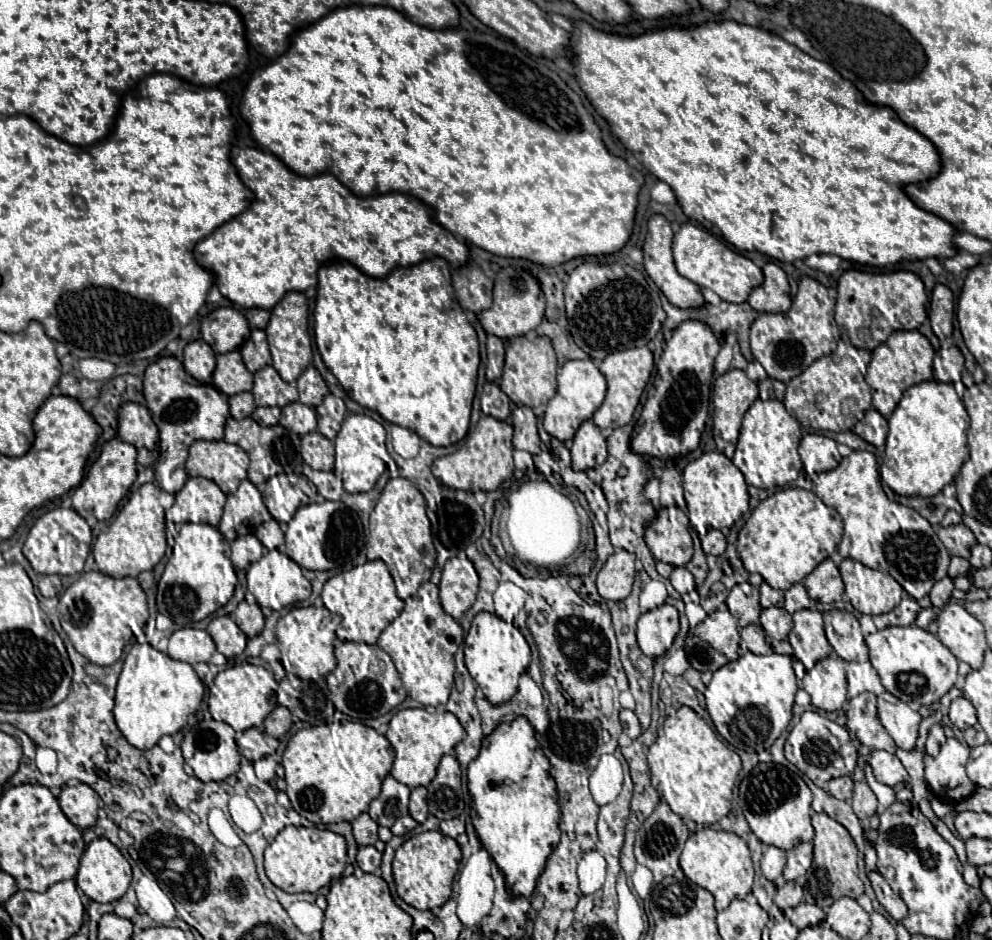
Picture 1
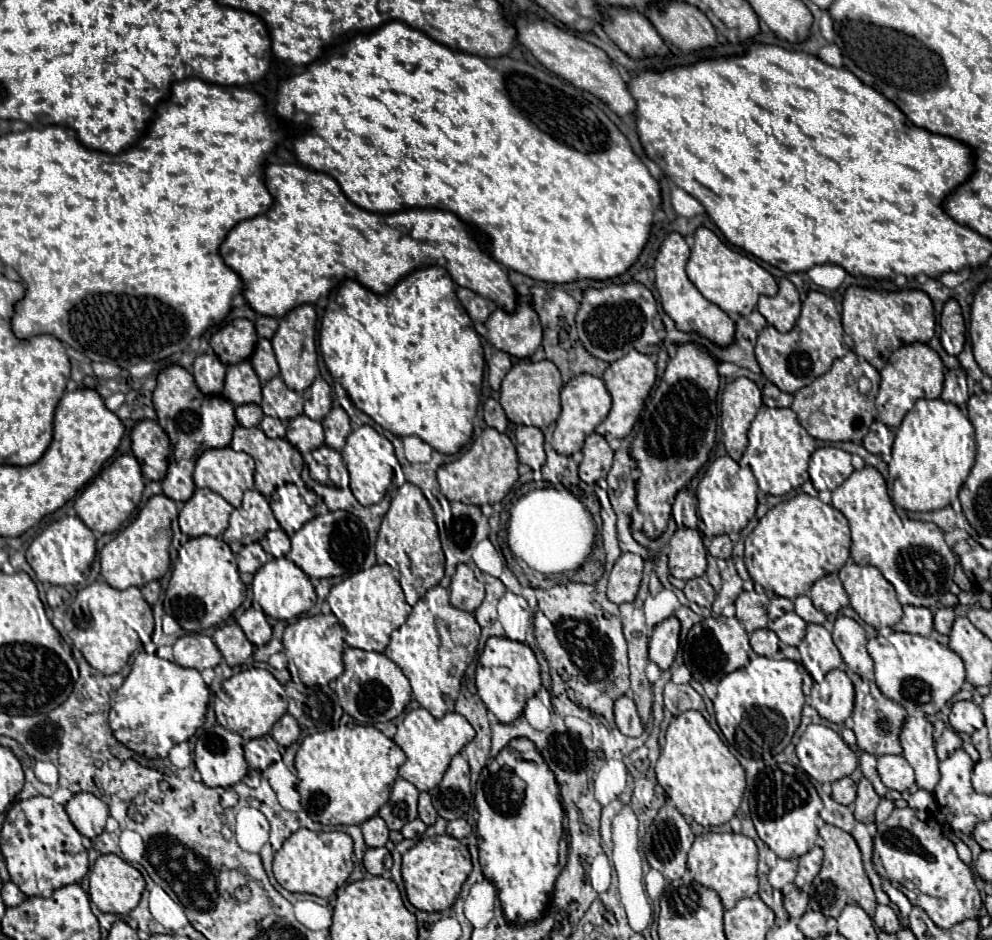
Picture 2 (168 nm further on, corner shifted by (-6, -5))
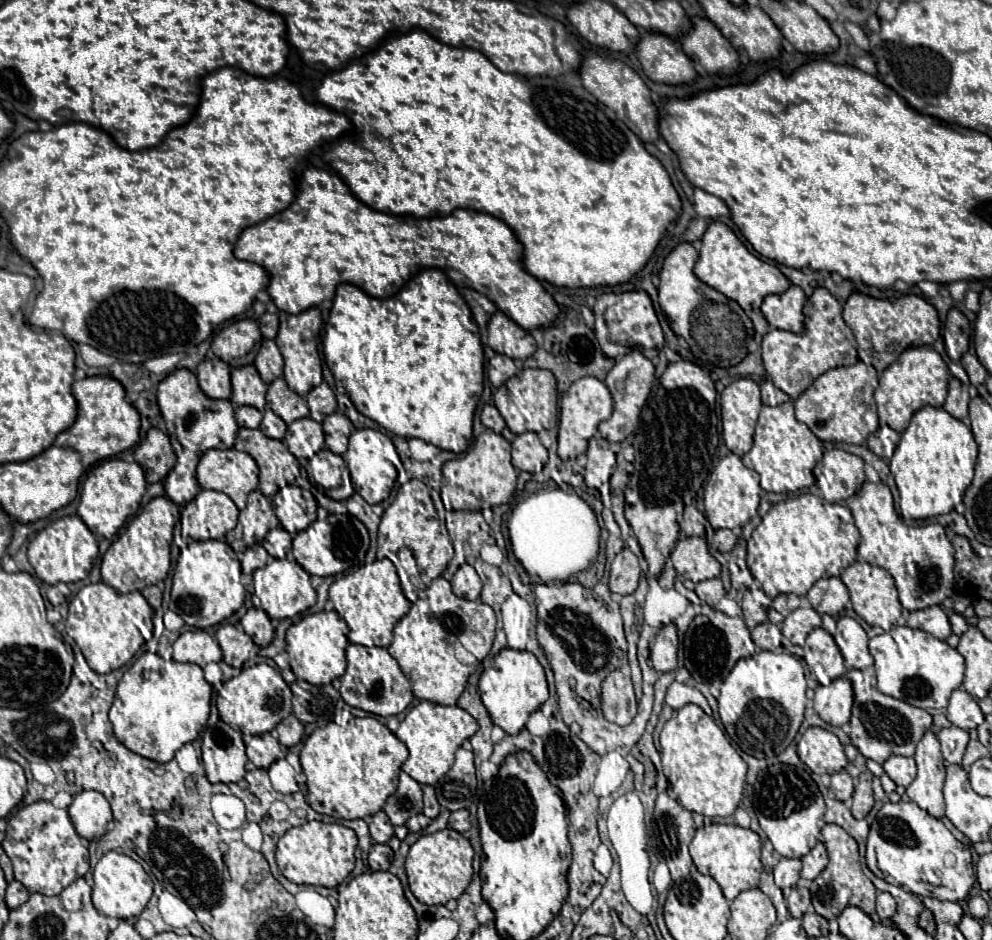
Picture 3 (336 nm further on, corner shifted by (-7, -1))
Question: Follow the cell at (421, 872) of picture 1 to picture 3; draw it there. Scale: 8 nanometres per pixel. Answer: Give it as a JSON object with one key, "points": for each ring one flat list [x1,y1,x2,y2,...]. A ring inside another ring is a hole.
{"points":[[442,829,430,835,422,835,406,857,408,887,420,903,446,905,450,899,458,899,472,881,472,857,474,849,470,841,458,831]]}

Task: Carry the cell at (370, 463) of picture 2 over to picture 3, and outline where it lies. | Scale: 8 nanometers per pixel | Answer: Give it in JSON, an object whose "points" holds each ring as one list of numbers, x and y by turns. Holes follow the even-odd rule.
{"points":[[356,429,349,437,348,451,342,455,348,469,350,469,350,475,352,475,352,485,354,485,354,491,362,495,362,499,366,503,380,503,384,501,388,495,390,495,390,489,396,481,400,484,404,484,409,481,409,476,400,460,400,457,396,451,390,437,380,433,380,431,374,431,374,429]]}

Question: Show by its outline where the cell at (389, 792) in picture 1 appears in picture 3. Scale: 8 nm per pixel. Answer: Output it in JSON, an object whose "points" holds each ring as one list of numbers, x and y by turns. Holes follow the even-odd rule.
{"points":[[402,771,398,789,388,797,384,813,394,825,404,825,412,815,422,813,422,785]]}

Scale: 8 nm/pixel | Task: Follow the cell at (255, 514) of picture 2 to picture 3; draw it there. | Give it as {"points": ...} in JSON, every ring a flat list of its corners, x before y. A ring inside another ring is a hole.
{"points":[[256,489,248,495,248,505,244,511,240,511,236,527,226,535,226,543,236,553,242,553,252,545,260,545,266,533,270,531,270,527,274,525,276,525,276,517,272,503]]}

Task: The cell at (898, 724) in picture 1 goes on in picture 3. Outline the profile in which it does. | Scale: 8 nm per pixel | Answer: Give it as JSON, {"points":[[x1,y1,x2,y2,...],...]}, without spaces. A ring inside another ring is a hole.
{"points":[[930,729,922,735,920,743,916,745,914,759,918,765,918,775,906,787,906,793,914,803,918,803,920,809,928,811,932,817,942,819,944,817,942,785,944,785,946,769,940,753,940,743]]}

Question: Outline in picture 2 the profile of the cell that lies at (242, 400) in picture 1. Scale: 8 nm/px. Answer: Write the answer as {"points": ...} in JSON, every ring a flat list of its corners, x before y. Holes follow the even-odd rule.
{"points":[[253,403,251,405,237,405,235,417,241,427,257,427,263,419,263,411,259,405,253,405]]}

